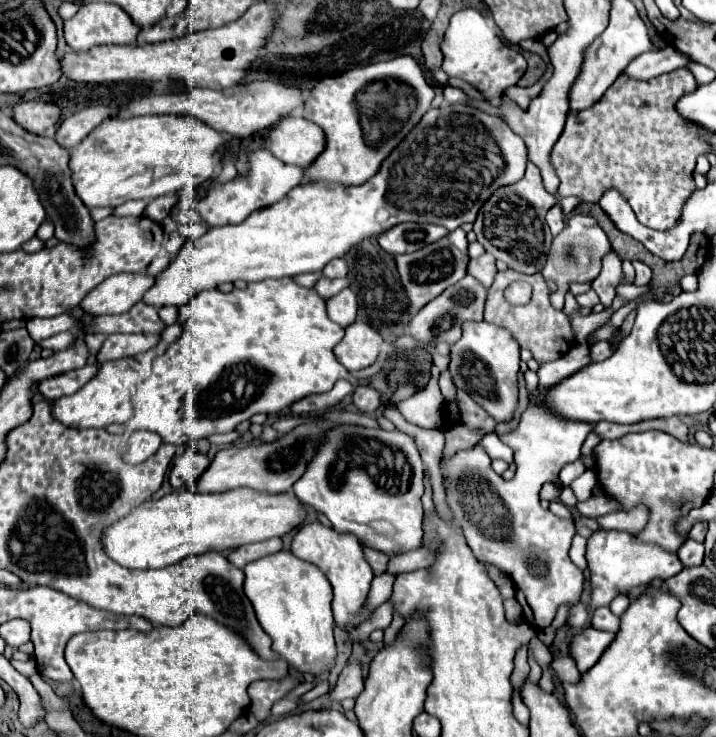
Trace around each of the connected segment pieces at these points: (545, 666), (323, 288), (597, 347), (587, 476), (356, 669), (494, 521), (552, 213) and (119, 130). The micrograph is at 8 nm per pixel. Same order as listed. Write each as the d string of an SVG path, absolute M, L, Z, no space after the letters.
M535 635L528 644L529 650L532 651L532 654L536 662L540 665L542 670L551 670L550 663L552 662L552 655L547 646L545 646Z
M324 277L324 279L320 279L318 283L316 283L316 291L318 291L318 295L322 295L324 299L330 299L332 295L338 295L344 287L348 287L350 283L348 283L348 279L328 279L328 277Z
M598 341L592 345L592 361L604 361L614 353L612 345L608 341Z
M586 469L584 475L580 475L578 479L574 479L570 483L570 487L572 487L572 491L574 491L574 495L576 495L578 501L586 501L586 499L592 497L592 489L594 489L596 483L598 483L596 471L594 469Z
M348 663L340 677L338 677L338 683L330 689L328 697L332 701L344 701L348 697L356 699L360 693L362 693L362 687L364 687L364 679L362 679L362 669L360 669L360 663Z
M530 403L518 427L504 435L504 441L514 449L514 461L518 465L514 479L504 481L494 473L490 457L480 445L440 461L446 501L468 547L478 561L490 563L510 575L524 621L534 629L548 627L560 605L576 605L582 595L584 575L568 557L570 541L576 533L574 521L558 519L542 509L538 491L544 483L556 481L566 463L580 459L582 443L592 429L592 423L562 419L554 411L548 411L548 407Z
M554 205L554 207L548 211L546 221L548 221L548 225L550 225L552 235L558 235L558 233L564 229L564 213L562 213L560 205Z
M142 115L126 119L110 119L96 127L72 153L70 169L78 197L86 207L118 207L130 199L156 199L168 193L176 193L184 187L200 187L214 175L216 161L222 161L220 149L224 149L228 137L188 115Z

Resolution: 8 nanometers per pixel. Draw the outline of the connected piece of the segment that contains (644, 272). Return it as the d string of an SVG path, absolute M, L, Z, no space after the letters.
M632 261L634 263L634 269L636 269L636 285L648 285L650 283L650 277L652 277L652 269L640 261Z

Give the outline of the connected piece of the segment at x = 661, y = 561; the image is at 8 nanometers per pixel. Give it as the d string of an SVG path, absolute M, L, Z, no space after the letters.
M596 531L588 539L586 559L594 583L594 607L610 605L616 595L628 595L636 585L646 585L654 579L664 581L684 569L676 553L664 551L660 545L638 541L632 533L626 531Z

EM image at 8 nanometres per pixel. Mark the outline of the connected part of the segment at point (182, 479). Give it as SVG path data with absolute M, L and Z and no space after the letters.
M194 447L186 449L184 455L174 459L174 465L170 469L170 485L174 489L194 489L196 479L200 479L200 475L208 469L208 465L210 459L204 453L200 453Z

